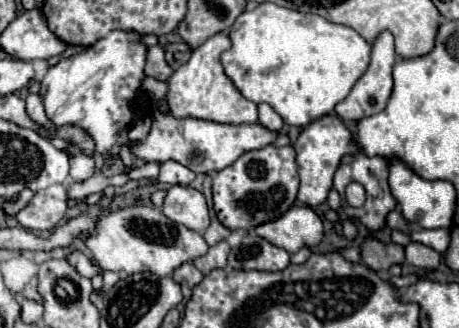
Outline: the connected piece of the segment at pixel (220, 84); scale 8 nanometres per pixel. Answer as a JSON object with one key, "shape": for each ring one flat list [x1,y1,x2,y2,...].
{"shape":[[215,34,205,44,201,44,191,58,177,66,173,76,169,78,167,86,167,104,175,118,201,118,219,124,251,124,257,122,257,104,243,98,241,92,231,84,225,76,223,66,219,62,221,52,231,46,227,34]]}

